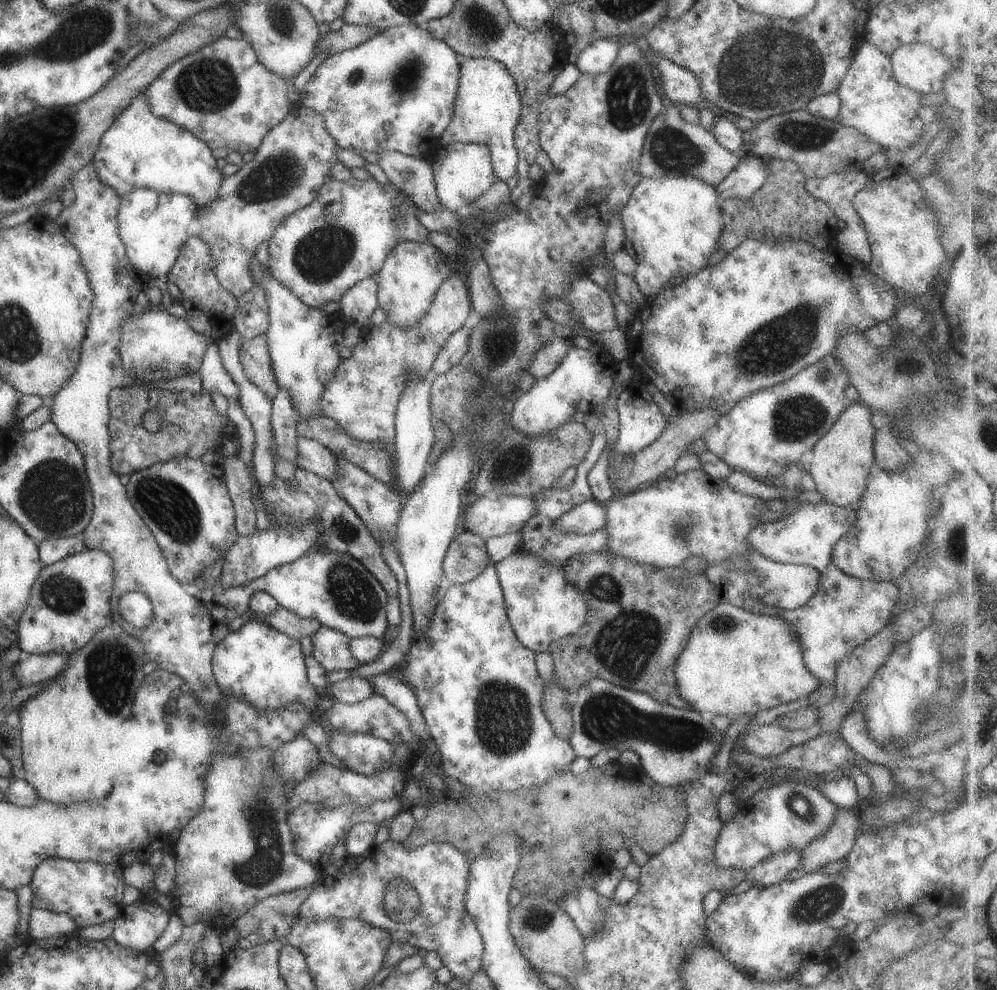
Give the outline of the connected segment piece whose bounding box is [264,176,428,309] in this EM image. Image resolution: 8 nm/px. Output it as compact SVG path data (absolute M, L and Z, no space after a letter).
M351 176L346 182L328 178L318 188L316 197L307 206L297 209L283 219L264 243L267 244L268 273L309 308L320 309L329 301L337 302L348 288L379 270L390 247L397 241L426 243L428 231L413 215L414 210L420 209L407 198L400 202L395 190L391 183L387 182L385 186L381 186L373 178L357 180Z

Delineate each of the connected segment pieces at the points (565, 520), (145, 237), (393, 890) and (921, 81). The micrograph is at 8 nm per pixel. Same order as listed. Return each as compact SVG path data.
M593 498L574 506L552 524L555 532L587 534L603 529L606 523L606 504Z
M148 188L125 191L119 198L116 231L128 263L145 278L165 278L179 254L180 246L187 240L185 229L197 213L197 206L188 196L156 193Z
M393 877L383 893L382 907L385 914L398 923L413 919L418 912L419 899L412 886L399 877Z
M921 43L902 44L888 59L895 82L919 94L940 93L945 75L953 70L945 55Z

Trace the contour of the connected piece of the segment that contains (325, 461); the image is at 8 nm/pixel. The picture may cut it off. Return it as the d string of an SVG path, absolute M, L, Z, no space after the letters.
M296 436L294 447L296 452L294 461L297 467L304 468L328 481L332 481L336 477L335 456L321 444L317 444L316 440Z

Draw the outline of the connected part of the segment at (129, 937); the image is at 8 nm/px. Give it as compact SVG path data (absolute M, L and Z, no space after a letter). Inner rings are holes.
M145 896L128 905L119 905L109 937L121 947L150 952L150 946L162 935L169 922L169 912Z

